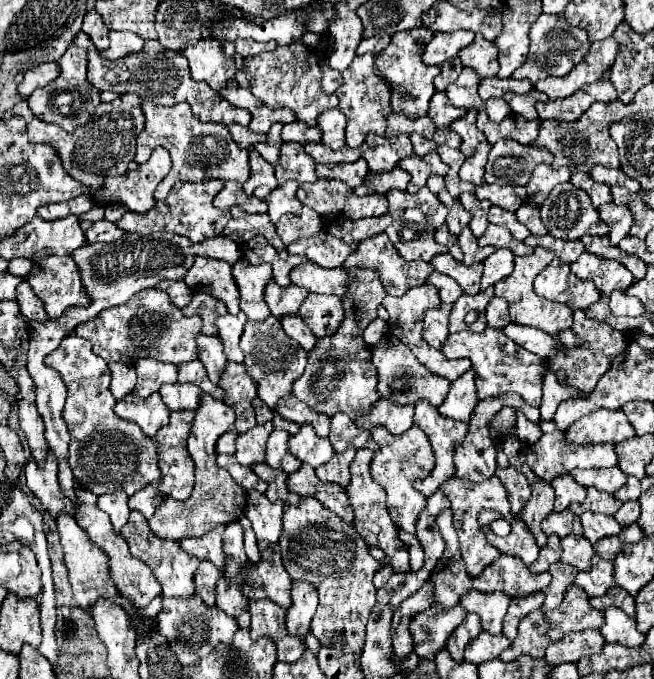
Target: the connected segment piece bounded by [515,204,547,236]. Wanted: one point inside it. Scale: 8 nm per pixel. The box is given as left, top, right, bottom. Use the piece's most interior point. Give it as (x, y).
(528, 213)

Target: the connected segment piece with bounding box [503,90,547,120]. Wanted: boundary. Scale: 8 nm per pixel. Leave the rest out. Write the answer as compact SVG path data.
M531 90L529 94L523 94L523 96L521 94L513 94L513 92L507 92L503 96L503 100L511 106L511 110L515 114L521 114L527 120L537 120L539 116L537 116L537 110L535 110L535 102L547 100L547 96L541 94L541 92L537 92L537 90Z

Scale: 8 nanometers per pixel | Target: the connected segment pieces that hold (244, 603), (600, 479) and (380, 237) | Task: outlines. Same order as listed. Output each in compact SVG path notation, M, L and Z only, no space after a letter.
M219 578L217 582L217 596L215 596L215 606L221 608L225 614L233 616L239 624L239 628L249 628L249 600L245 600L245 596L241 594L241 590L237 590L237 586L233 586L233 582L225 582L225 578Z
M599 468L599 470L573 470L571 476L583 486L595 486L607 494L617 492L627 482L627 476L617 468Z
M377 234L359 244L359 248L345 260L343 268L365 266L375 268L387 294L405 294L409 288L425 284L433 266L427 262L407 262L397 254L395 246L385 234Z

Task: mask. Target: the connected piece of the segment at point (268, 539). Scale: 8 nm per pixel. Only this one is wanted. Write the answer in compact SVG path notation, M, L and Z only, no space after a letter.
M257 490L247 492L247 508L245 516L251 520L251 526L257 536L259 550L269 548L281 536L281 516L283 516L283 502L271 502L265 494Z

